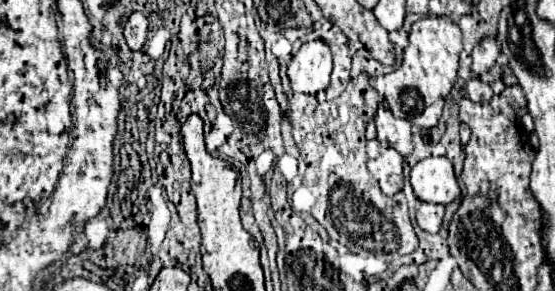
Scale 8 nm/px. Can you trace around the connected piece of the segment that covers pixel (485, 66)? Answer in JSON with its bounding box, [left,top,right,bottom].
[471,38,499,76]

